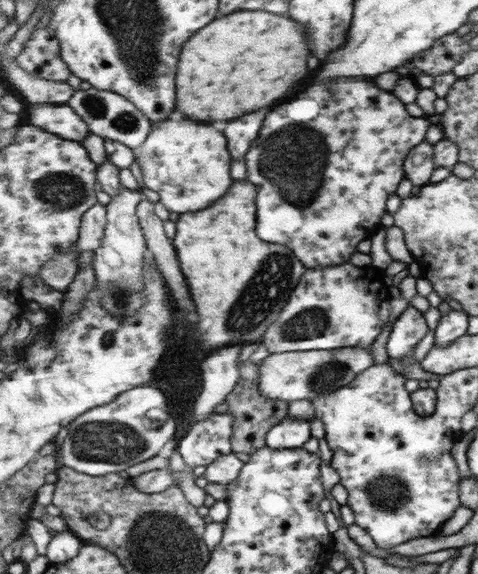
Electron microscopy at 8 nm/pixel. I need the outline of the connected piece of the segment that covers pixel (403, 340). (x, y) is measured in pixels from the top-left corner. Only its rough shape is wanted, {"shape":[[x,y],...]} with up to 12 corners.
{"shape":[[408,306],[382,345],[391,358],[413,354],[429,332],[425,316]]}

